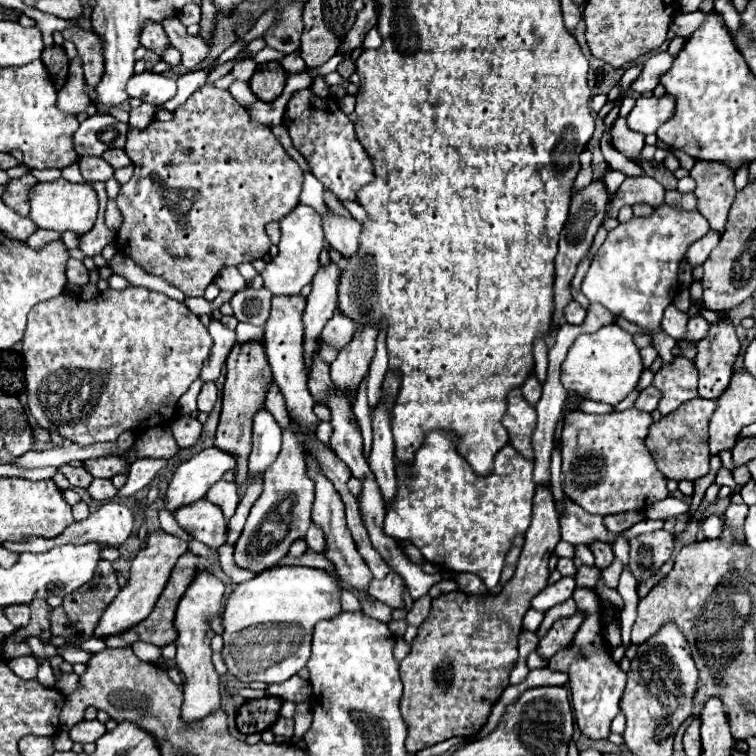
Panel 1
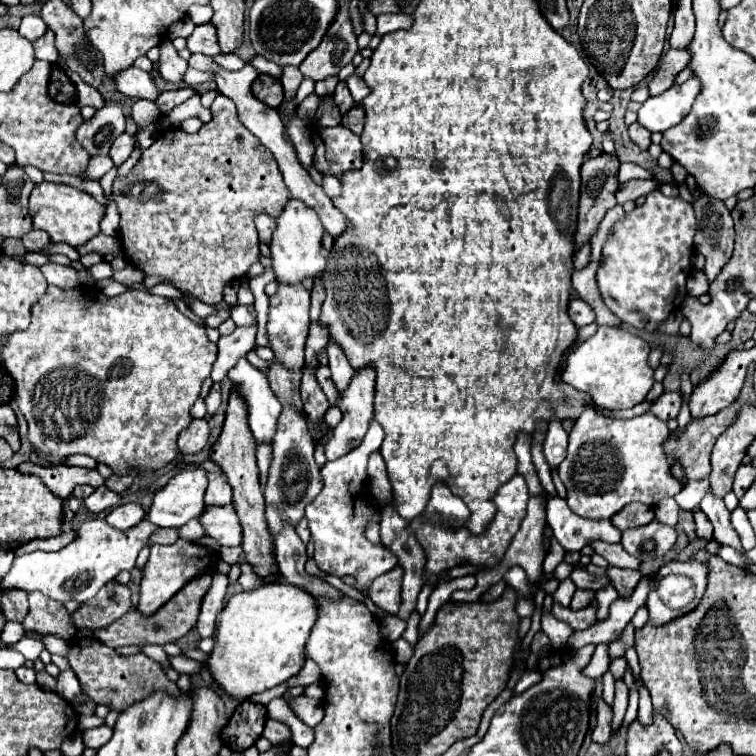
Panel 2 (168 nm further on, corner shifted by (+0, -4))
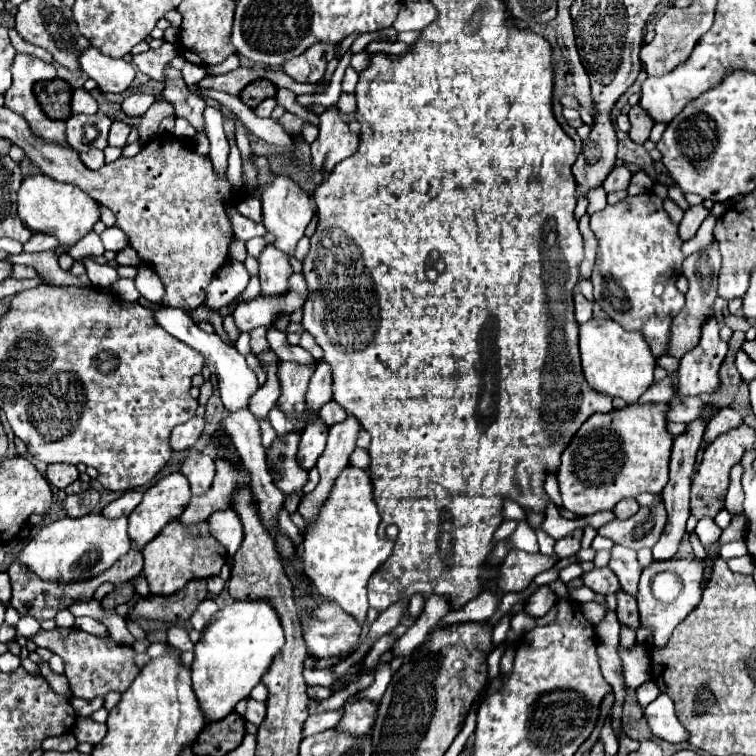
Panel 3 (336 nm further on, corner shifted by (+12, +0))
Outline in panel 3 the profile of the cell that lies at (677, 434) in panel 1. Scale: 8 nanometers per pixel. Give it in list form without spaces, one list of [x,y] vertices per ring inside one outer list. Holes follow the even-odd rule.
[[[730,407],[718,409],[716,415],[714,415],[714,417],[708,421],[708,425],[706,425],[706,431],[704,431],[704,435],[702,435],[702,445],[708,447],[718,435],[730,431],[732,427],[736,427],[736,425],[740,425],[740,423],[742,423],[742,417],[740,417],[738,411],[734,411],[734,409],[730,409]]]

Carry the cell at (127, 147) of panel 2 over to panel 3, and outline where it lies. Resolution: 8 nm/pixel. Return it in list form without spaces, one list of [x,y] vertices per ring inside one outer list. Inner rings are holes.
[[[114,121],[112,129],[110,129],[110,137],[108,137],[108,145],[110,147],[124,147],[126,139],[130,133],[130,125],[122,123],[122,121]]]

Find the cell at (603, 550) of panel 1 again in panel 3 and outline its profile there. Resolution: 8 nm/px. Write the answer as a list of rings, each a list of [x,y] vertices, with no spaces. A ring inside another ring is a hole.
[[[622,589],[616,591],[616,599],[618,599],[618,607],[616,607],[616,615],[618,615],[618,621],[622,625],[628,625],[628,627],[640,627],[640,621],[638,621],[638,607],[636,607],[636,599],[632,599],[632,595],[624,593]]]

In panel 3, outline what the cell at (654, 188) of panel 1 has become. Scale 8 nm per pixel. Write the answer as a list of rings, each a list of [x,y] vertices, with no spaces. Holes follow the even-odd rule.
[[[620,167],[620,169],[614,169],[606,181],[604,181],[604,191],[606,193],[616,193],[616,191],[626,191],[628,185],[630,185],[630,179],[632,179],[632,173],[626,169],[626,167]]]

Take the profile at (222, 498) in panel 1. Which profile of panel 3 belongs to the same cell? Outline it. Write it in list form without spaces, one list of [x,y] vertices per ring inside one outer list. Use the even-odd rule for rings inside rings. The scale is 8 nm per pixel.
[[[192,451],[182,461],[180,471],[190,481],[192,495],[204,495],[204,491],[208,491],[208,487],[212,487],[212,479],[216,475],[216,465],[210,455]]]

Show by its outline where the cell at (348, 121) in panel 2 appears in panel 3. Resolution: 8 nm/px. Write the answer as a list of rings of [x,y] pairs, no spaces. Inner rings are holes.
[[[342,93],[340,101],[338,101],[338,109],[344,115],[354,115],[354,111],[356,111],[356,97],[350,95],[350,93]]]

